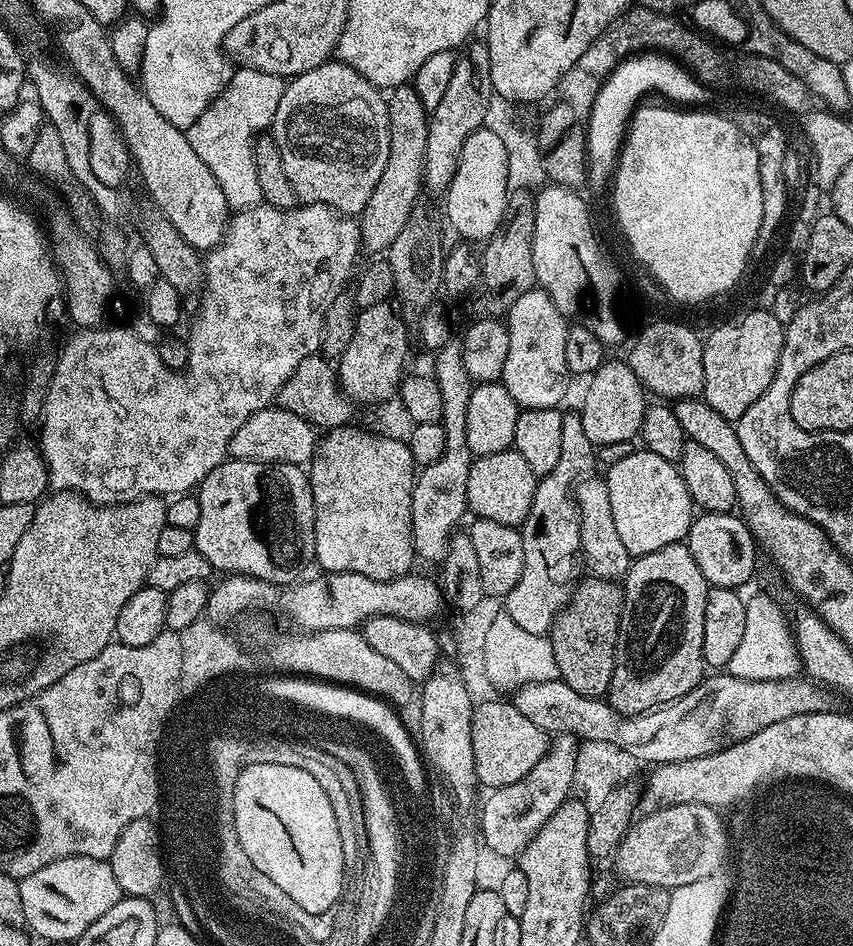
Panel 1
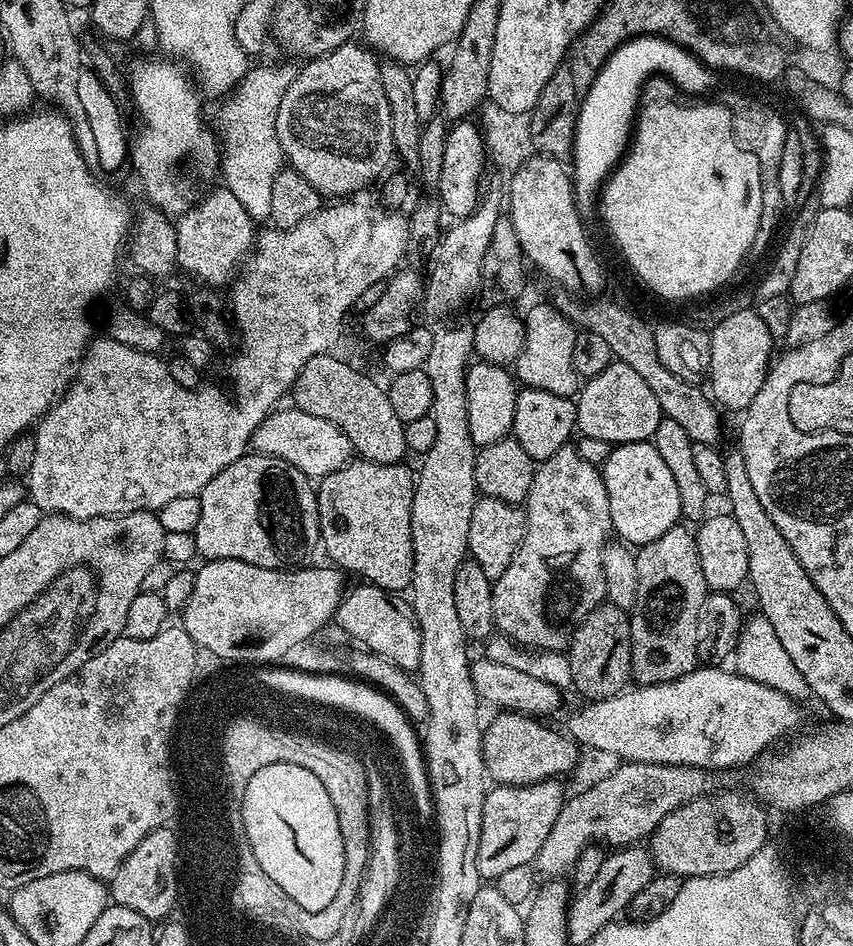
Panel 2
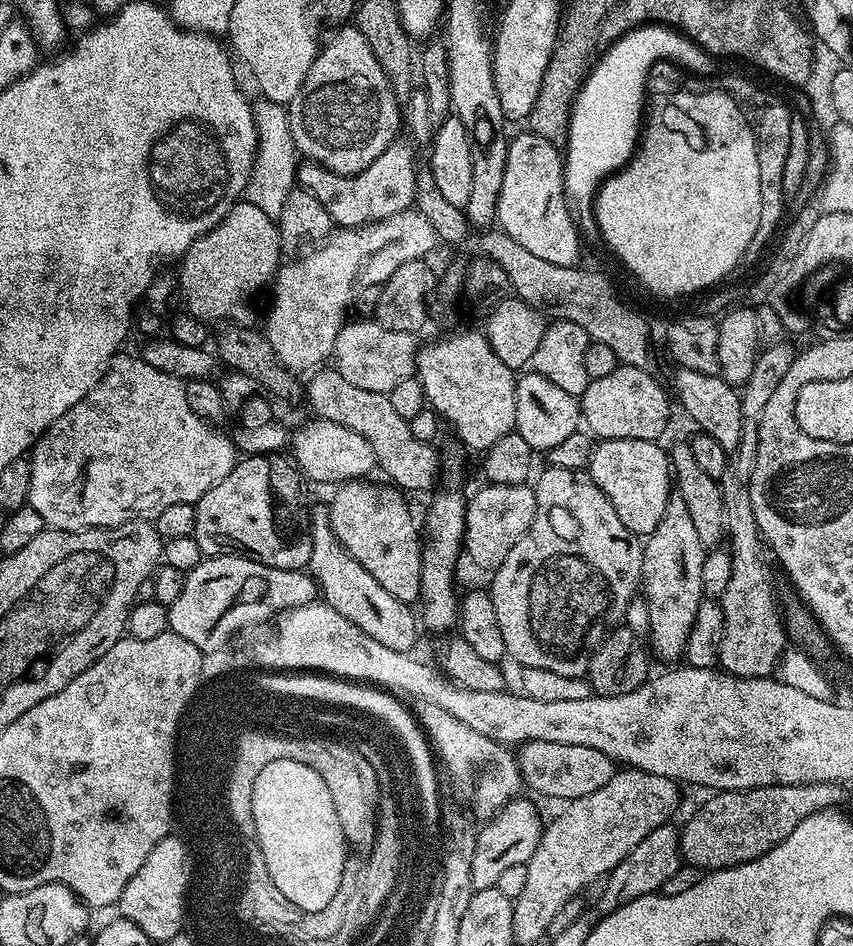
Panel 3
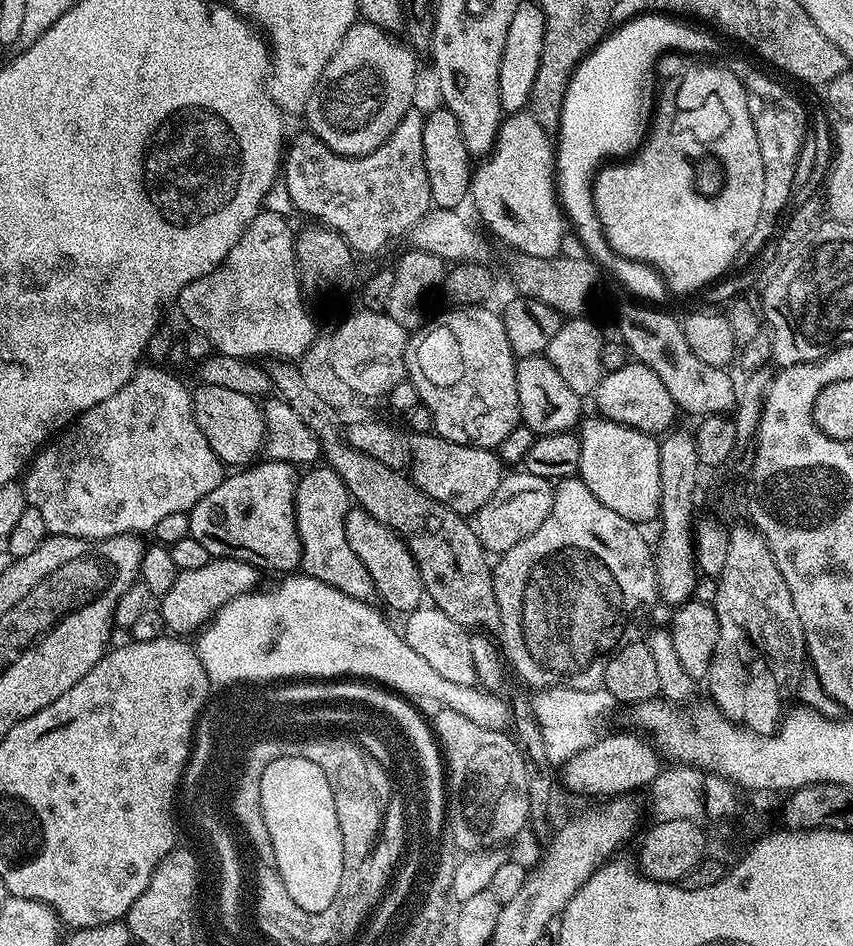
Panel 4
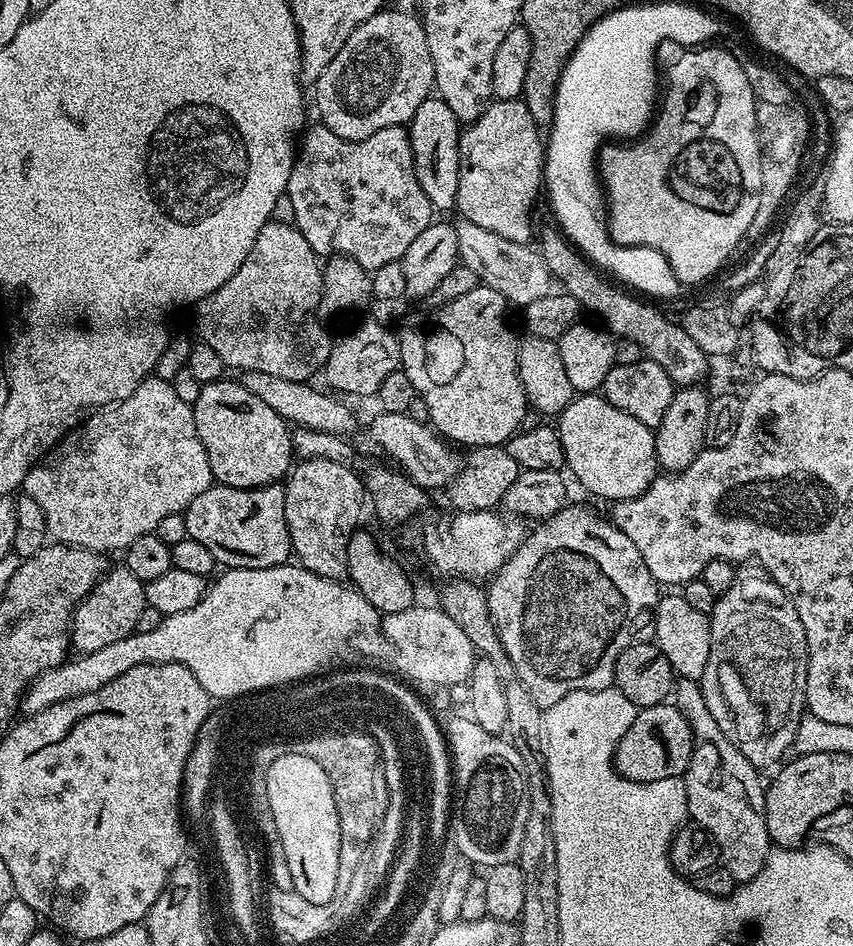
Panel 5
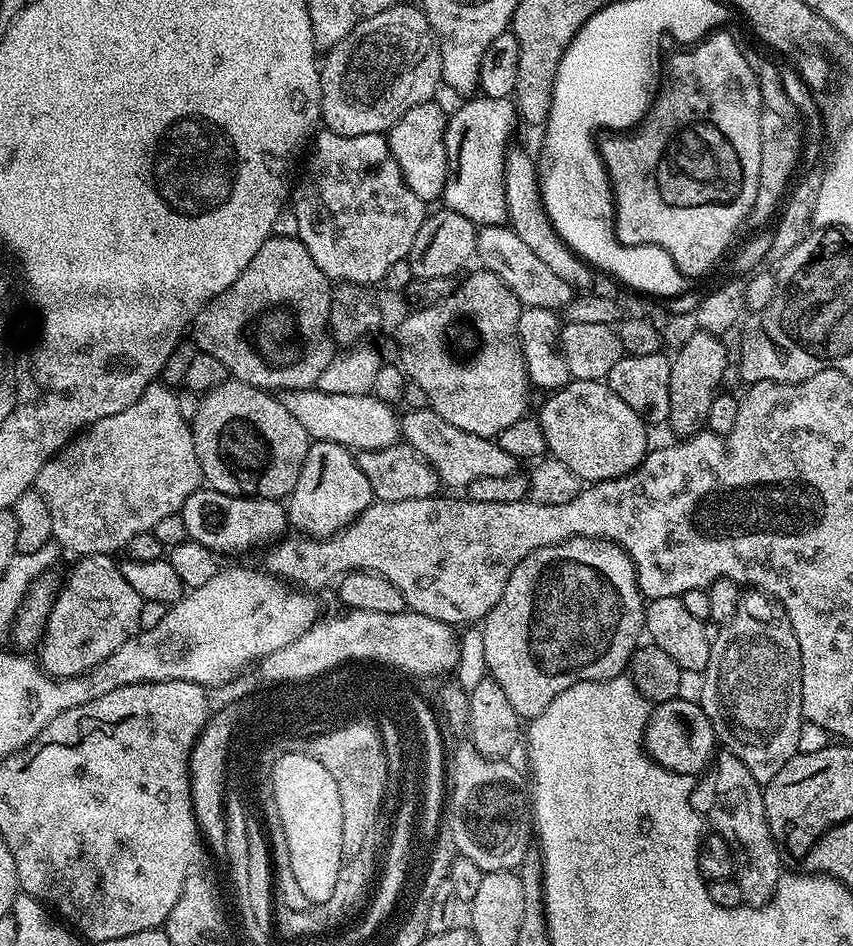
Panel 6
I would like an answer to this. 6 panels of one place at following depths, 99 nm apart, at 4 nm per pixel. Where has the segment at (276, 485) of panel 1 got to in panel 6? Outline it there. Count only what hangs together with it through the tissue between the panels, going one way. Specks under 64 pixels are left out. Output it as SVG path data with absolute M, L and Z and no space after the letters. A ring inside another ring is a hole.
M198 490L194 494L190 494L190 498L186 498L179 514L185 520L188 531L187 539L202 542L202 546L206 546L211 552L217 554L244 552L247 548L258 547L259 544L271 545L273 542L279 541L285 535L284 528L289 527L285 505L279 500L260 500L256 496L231 496L211 490Z

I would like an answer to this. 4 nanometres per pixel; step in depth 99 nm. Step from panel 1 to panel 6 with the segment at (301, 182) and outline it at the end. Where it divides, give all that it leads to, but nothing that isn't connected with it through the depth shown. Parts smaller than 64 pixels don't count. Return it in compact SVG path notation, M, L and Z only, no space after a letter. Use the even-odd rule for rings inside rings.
M397 2L393 8L382 10L382 14L374 14L374 18L366 18L342 38L323 57L320 69L320 114L325 129L343 136L358 134L387 133L414 106L424 104L437 94L436 87L442 84L442 58L440 42L432 31L427 14L423 7Z

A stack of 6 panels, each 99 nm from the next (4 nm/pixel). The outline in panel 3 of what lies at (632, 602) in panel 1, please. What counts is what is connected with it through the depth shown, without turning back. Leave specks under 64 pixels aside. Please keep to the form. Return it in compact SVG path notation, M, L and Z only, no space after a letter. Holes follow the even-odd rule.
M678 494L669 495L662 522L658 522L651 536L643 541L642 547L642 600L649 608L651 651L656 651L664 660L672 660L668 662L676 662L684 655L684 647L694 624L694 614L698 614L698 606L705 599L702 566L706 549L698 539L690 510L686 510L685 499Z

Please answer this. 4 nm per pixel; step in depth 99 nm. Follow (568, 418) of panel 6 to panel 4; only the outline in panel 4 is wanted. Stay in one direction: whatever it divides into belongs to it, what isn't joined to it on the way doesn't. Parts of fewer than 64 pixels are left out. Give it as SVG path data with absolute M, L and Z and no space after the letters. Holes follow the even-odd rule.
M592 414L592 417L587 420L588 417L578 428L581 446L579 479L583 480L586 486L590 486L590 494L594 494L594 498L598 498L602 506L610 506L610 510L622 514L622 518L633 522L655 521L660 510L660 483L658 482L660 440L651 432L639 432L630 426L605 420L599 414Z

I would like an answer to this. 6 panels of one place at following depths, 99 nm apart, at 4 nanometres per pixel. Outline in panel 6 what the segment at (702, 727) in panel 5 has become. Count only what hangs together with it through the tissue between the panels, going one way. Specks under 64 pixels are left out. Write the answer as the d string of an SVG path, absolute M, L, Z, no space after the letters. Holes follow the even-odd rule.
M727 750L715 757L710 768L712 788L716 791L716 805L712 808L710 824L727 844L732 845L735 868L734 879L742 886L744 904L750 908L761 908L768 904L777 893L782 874L782 854L776 840L770 834L769 823L766 822L764 794L750 770L735 754Z

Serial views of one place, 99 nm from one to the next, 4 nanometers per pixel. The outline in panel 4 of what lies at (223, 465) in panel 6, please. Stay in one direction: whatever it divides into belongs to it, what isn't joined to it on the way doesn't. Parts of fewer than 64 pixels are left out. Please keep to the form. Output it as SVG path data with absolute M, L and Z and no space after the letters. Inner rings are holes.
M201 383L195 387L190 392L192 417L198 422L198 430L202 430L206 442L210 442L210 450L214 450L225 466L251 465L264 447L264 414L261 405L253 397L238 394L238 390Z

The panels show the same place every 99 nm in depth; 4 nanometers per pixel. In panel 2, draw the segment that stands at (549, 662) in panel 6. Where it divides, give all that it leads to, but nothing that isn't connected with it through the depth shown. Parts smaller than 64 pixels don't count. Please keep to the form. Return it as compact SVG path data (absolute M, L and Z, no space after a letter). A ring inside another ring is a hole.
M571 443L561 446L550 458L539 461L528 491L526 523L520 548L510 566L506 566L492 586L495 631L521 648L538 652L564 652L576 625L605 603L608 592L602 558L604 547L610 540L608 532L610 536L612 531L610 498L597 465L586 462L586 458L582 458Z

